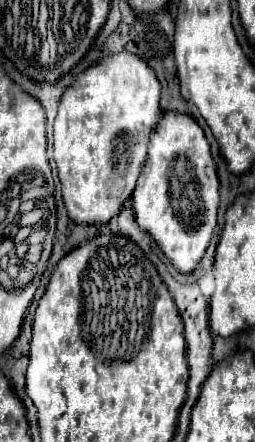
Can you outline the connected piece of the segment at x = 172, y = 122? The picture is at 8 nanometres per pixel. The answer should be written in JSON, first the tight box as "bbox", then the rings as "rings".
{"bbox":[131,112,219,274],"rings":[[[177,112],[163,114],[155,134],[151,136],[147,160],[131,200],[139,228],[155,240],[175,270],[181,274],[191,274],[199,266],[211,242],[219,208],[219,178],[215,172],[215,162],[211,158],[205,132],[195,118]]]}

